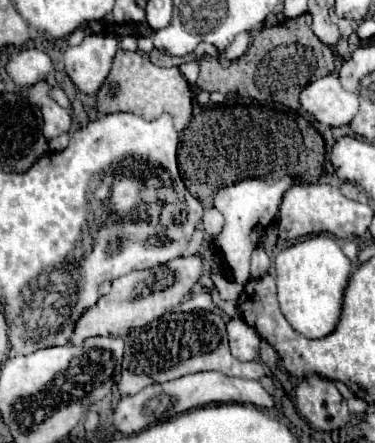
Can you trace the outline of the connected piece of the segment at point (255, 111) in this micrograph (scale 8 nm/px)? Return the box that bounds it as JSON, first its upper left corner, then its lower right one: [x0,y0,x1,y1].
[178,104,324,208]

